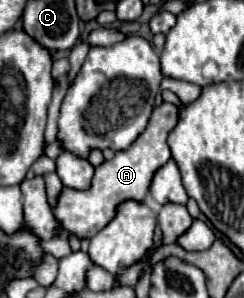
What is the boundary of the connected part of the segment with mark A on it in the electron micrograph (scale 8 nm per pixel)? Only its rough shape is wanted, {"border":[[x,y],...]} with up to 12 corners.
{"border":[[171,103],[153,109],[125,151],[95,167],[91,189],[63,187],[53,215],[91,239],[119,203],[143,201],[171,157]]}

